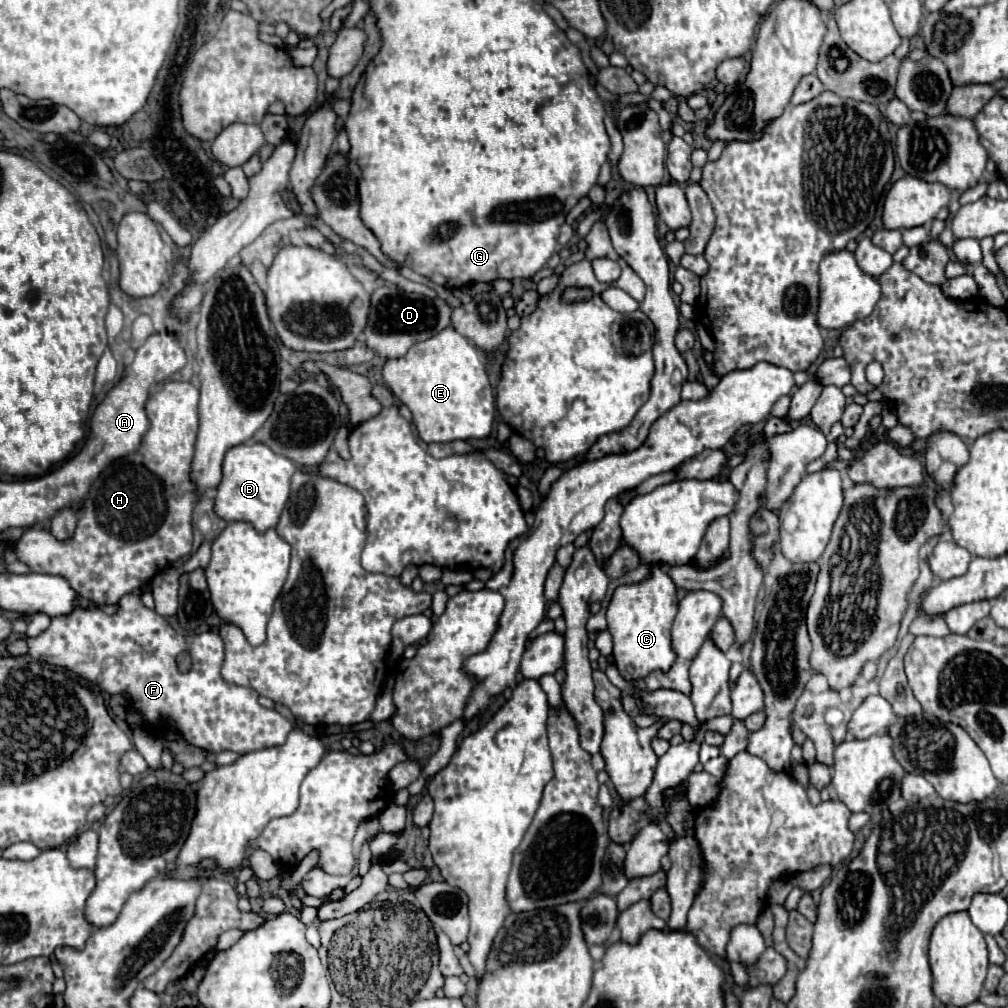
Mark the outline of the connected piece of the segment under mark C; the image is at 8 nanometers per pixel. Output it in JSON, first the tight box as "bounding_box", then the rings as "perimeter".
{"bounding_box":[606,566,678,680],"perimeter":[[[654,566],[650,576],[642,582],[618,586],[612,594],[612,600],[606,608],[608,632],[614,640],[614,658],[620,674],[626,680],[644,678],[654,670],[668,670],[676,660],[676,654],[670,646],[670,626],[678,612],[676,586],[672,578],[660,568]]]}

